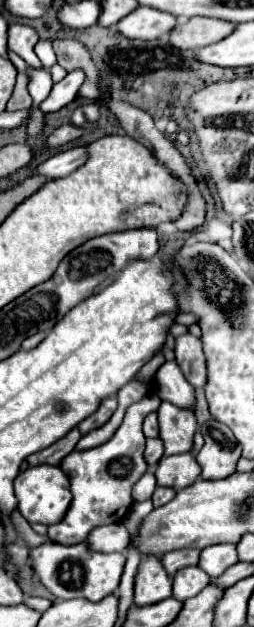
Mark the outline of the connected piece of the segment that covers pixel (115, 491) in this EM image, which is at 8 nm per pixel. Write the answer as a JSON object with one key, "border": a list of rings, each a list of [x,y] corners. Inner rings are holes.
{"border":[[[160,353],[154,355],[154,359],[150,363],[146,363],[146,367],[142,367],[142,371],[138,373],[138,381],[134,379],[132,383],[128,383],[126,387],[122,387],[118,391],[118,409],[112,415],[112,419],[104,427],[98,427],[96,431],[82,435],[82,439],[78,441],[76,449],[88,449],[88,451],[72,451],[70,455],[66,455],[62,459],[60,469],[70,479],[70,491],[72,491],[74,499],[72,499],[72,507],[68,509],[64,521],[48,527],[48,537],[52,541],[62,543],[62,545],[82,543],[94,527],[118,523],[130,511],[130,507],[132,507],[132,485],[148,469],[148,465],[144,461],[146,437],[142,433],[142,421],[148,413],[158,411],[158,407],[162,403],[162,399],[158,395],[148,395],[152,385],[146,383],[146,381],[140,381],[140,379],[150,377],[162,363],[164,363],[164,357]],[[96,445],[100,445],[100,447],[96,447]],[[90,447],[94,447],[94,449],[90,449]]]}

